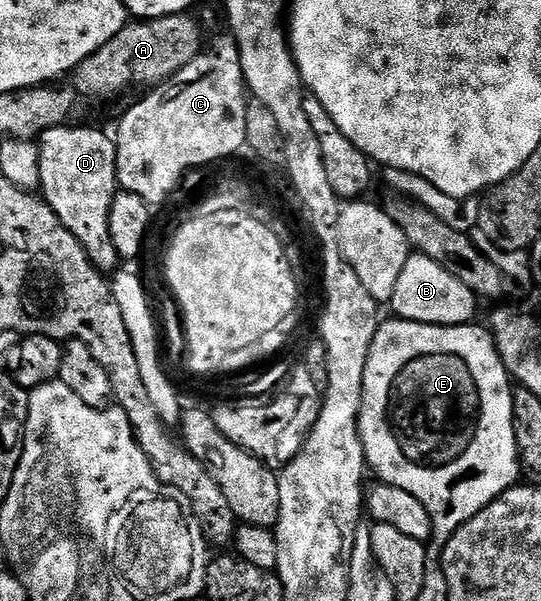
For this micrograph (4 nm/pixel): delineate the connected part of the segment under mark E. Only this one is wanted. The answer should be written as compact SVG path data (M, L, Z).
M389 318L389 321L378 323L377 333L371 342L371 350L367 354L367 366L363 370L363 398L359 414L359 434L363 442L366 465L377 475L376 479L383 484L399 486L399 490L407 490L407 494L415 494L419 502L423 502L423 510L431 518L433 535L431 544L437 550L445 547L446 542L456 534L459 526L463 526L479 510L483 510L495 498L499 498L509 488L522 479L523 469L521 457L517 455L517 439L515 438L515 422L513 421L513 389L511 377L501 361L497 344L493 341L493 333L488 327L477 325L477 322L467 324L420 324L414 320Z

